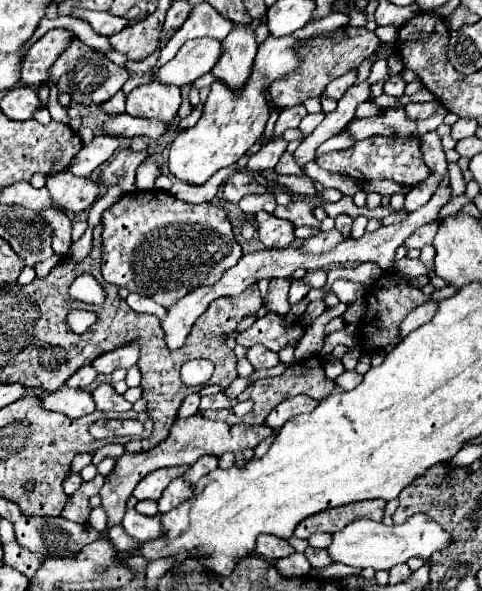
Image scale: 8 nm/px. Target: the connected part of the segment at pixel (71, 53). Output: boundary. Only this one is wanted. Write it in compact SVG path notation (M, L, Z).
M73 37L69 47L61 53L61 57L57 57L53 67L49 69L49 79L45 79L41 85L47 85L47 87L55 85L61 93L67 93L73 103L83 105L83 107L95 107L109 101L125 85L127 79L129 79L129 73L123 67L115 65L97 49Z

